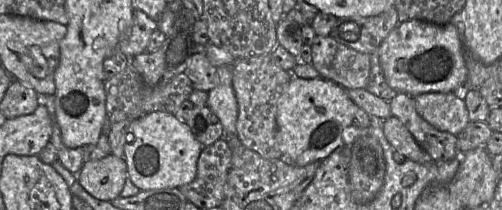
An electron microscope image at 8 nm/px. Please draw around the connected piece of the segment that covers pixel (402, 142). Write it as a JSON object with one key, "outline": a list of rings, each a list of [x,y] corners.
{"outline":[[[395,116],[383,120],[383,132],[395,151],[420,164],[433,160],[417,143],[406,126]]]}

